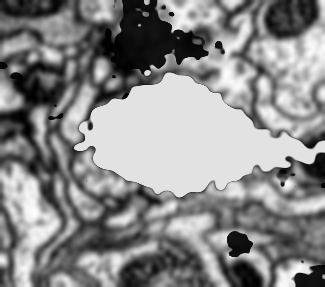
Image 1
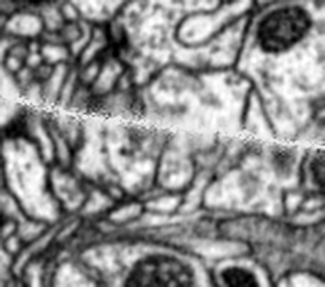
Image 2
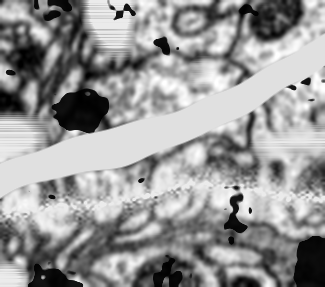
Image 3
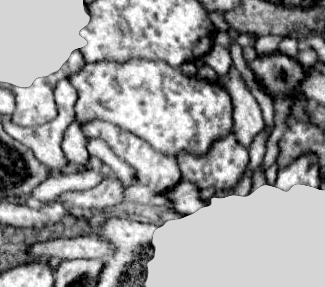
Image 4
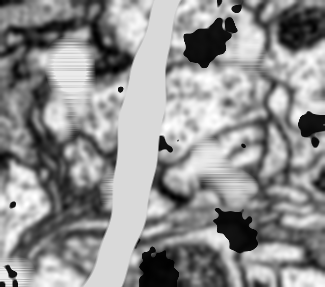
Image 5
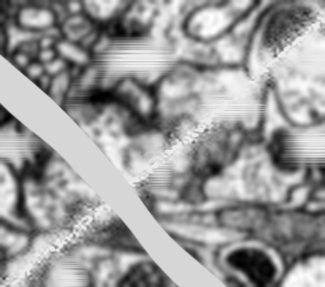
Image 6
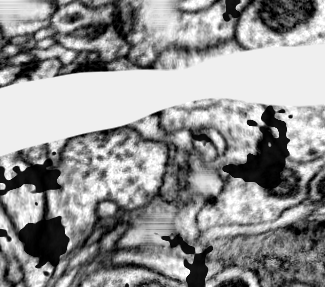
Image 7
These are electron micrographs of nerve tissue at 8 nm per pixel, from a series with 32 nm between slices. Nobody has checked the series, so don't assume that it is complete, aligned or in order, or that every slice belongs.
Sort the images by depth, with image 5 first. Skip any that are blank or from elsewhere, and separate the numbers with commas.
5, 4, 1, 3, 2, 6, 7

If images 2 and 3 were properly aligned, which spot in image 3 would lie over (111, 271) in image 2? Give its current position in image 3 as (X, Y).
(116, 282)

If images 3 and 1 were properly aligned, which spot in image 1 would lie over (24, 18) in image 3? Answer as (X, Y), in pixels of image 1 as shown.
(36, 46)

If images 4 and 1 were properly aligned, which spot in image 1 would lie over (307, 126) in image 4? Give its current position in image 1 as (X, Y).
(13, 136)

